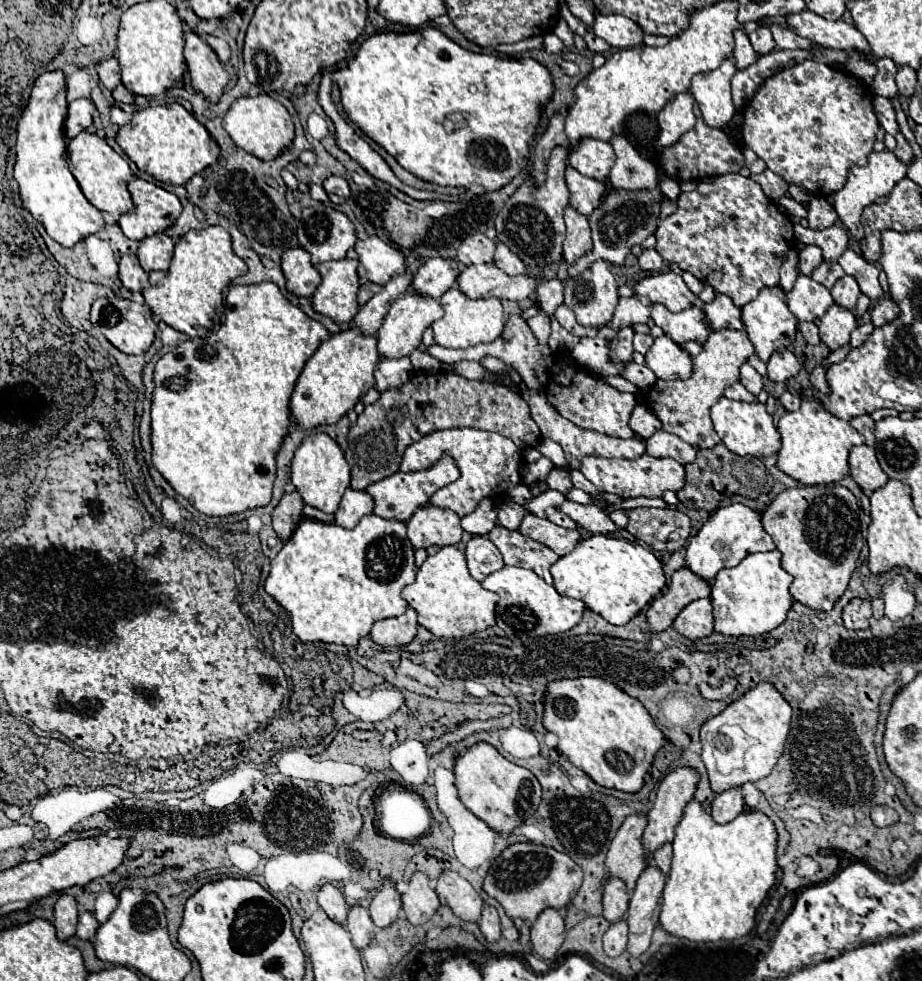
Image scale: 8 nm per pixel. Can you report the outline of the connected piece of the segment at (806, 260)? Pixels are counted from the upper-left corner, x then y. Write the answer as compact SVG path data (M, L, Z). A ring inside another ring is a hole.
M804 246L800 252L800 272L810 276L810 272L822 262L822 250L818 246Z

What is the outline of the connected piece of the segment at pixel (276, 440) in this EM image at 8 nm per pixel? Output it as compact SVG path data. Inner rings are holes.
M274 282L232 286L226 296L226 322L208 338L186 340L164 354L154 372L152 462L198 512L228 516L266 506L276 480L276 456L292 424L290 398L304 364L330 332L288 302Z

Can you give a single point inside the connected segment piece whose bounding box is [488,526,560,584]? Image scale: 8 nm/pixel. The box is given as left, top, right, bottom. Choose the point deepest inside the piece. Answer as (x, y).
(518, 550)

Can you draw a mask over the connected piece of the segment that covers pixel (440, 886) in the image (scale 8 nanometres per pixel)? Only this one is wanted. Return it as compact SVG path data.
M444 870L438 878L436 892L462 920L476 922L482 912L482 896L472 888L472 884L454 870Z

